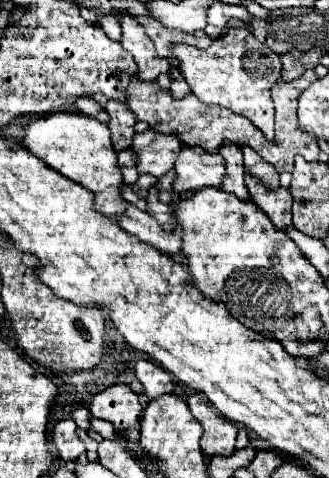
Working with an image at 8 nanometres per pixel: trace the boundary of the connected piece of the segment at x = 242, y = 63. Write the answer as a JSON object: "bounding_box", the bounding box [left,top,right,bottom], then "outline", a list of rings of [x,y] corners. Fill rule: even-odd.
{"bounding_box":[173,28,281,140],"outline":[[[229,28],[223,36],[219,36],[219,40],[213,40],[207,50],[199,50],[195,46],[185,46],[185,44],[175,44],[173,56],[179,62],[179,72],[183,74],[191,92],[201,102],[205,102],[209,106],[229,108],[231,112],[249,118],[265,134],[267,140],[273,140],[273,100],[271,100],[269,90],[275,82],[279,82],[279,76],[281,76],[279,54],[269,50],[265,44],[259,44],[259,40],[255,40],[255,36],[251,36],[249,30]]]}

